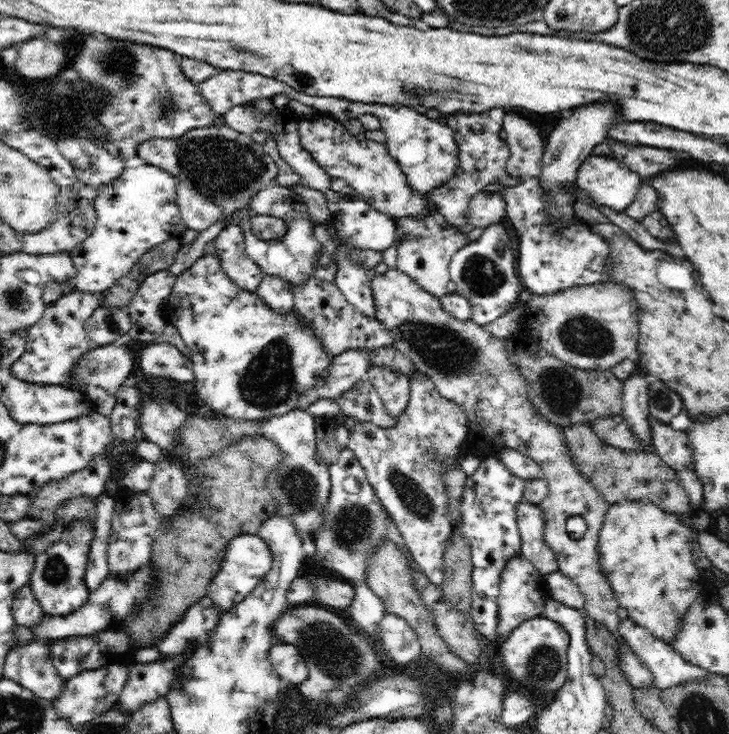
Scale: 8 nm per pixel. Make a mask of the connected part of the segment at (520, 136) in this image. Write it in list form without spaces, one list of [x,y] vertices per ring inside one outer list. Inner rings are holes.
[[[507,111],[503,113],[502,128],[506,130],[505,141],[510,149],[506,173],[521,180],[537,177],[544,151],[538,128],[531,119]]]

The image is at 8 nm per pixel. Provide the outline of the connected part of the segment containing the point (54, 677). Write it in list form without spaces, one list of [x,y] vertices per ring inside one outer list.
[[[34,642],[29,646],[12,646],[5,658],[4,676],[36,696],[54,701],[64,687],[64,680],[51,664],[49,645]]]

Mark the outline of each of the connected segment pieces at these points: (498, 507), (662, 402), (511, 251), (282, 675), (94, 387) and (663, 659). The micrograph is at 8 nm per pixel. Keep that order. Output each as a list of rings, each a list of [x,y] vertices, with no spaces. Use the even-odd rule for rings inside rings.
[[[486,457],[474,474],[468,477],[464,494],[460,500],[461,530],[471,546],[473,582],[471,594],[471,616],[474,628],[496,642],[498,628],[498,597],[501,572],[509,558],[521,554],[520,532],[517,526],[516,508],[525,502],[524,479],[514,476],[496,457]]]
[[[662,381],[650,384],[649,406],[650,416],[663,424],[670,424],[672,418],[684,409],[682,397],[666,387]]]
[[[505,223],[492,224],[487,226],[481,236],[475,241],[469,242],[452,255],[449,264],[449,275],[452,281],[457,284],[457,293],[465,296],[471,304],[471,319],[480,326],[486,326],[489,322],[504,316],[512,310],[515,300],[524,289],[519,274],[517,273],[517,253],[512,230]]]
[[[277,642],[269,650],[269,659],[274,671],[286,686],[306,684],[309,671],[296,646]]]
[[[113,343],[109,345],[93,346],[92,350],[88,350],[78,362],[76,362],[70,377],[81,386],[86,396],[97,405],[98,413],[106,417],[112,416],[112,409],[116,406],[116,398],[114,398],[119,388],[124,385],[124,380],[134,370],[134,357],[125,345],[116,346]]]
[[[624,620],[623,625],[618,630],[622,640],[632,649],[632,652],[636,654],[636,657],[640,659],[640,662],[650,670],[653,675],[654,684],[660,689],[667,689],[676,685],[684,684],[684,682],[702,682],[702,680],[710,677],[704,668],[697,668],[693,664],[684,660],[678,652],[666,644],[664,640],[658,640],[652,633],[648,632],[644,627],[638,627],[632,624],[632,620]]]

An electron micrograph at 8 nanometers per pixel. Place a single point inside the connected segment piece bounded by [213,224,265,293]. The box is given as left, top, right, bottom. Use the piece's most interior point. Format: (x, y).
(230, 243)

